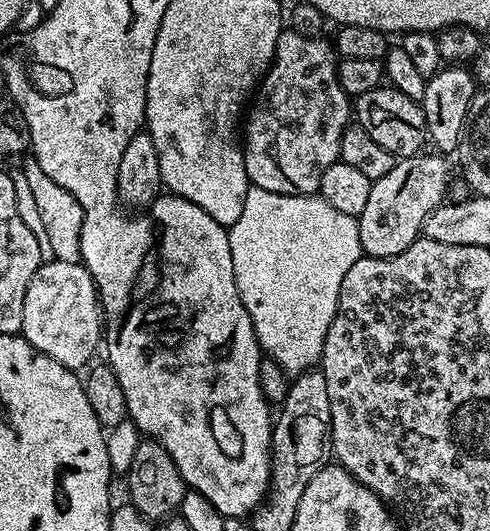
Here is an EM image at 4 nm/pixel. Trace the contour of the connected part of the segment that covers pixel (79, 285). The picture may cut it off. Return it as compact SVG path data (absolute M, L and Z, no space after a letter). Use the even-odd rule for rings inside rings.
M41 262L26 289L22 334L34 349L72 371L79 372L80 367L87 368L96 359L96 346L102 343L102 308L96 282L83 262Z

